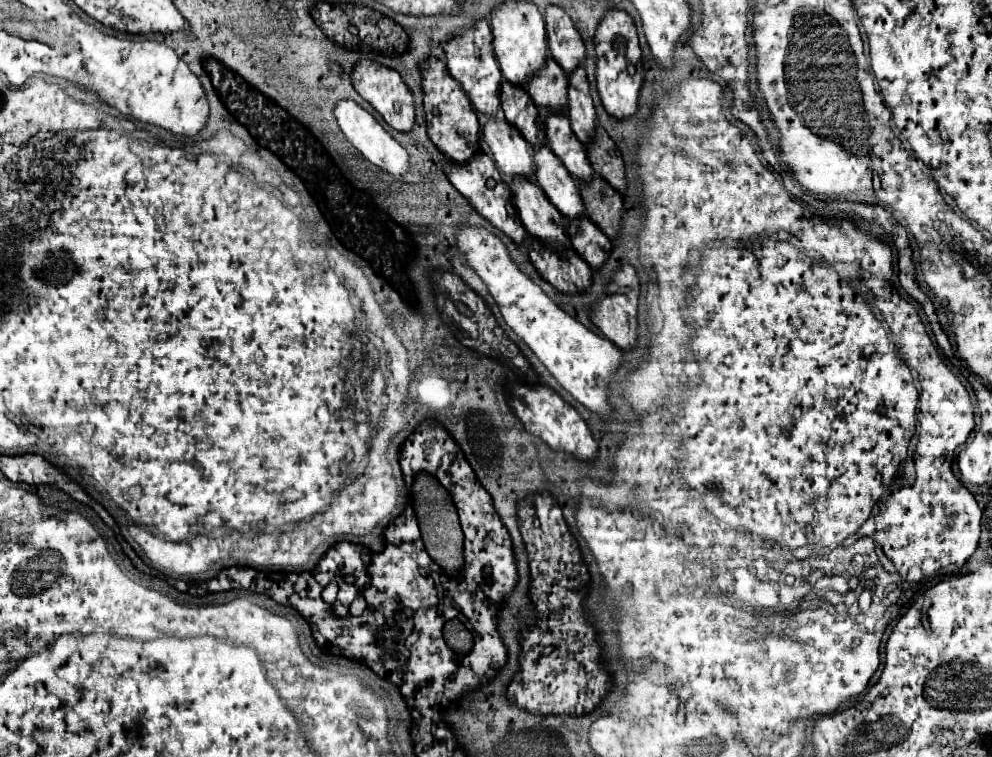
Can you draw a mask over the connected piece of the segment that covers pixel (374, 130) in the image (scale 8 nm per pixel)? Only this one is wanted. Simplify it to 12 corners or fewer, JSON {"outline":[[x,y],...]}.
{"outline":[[340,101],[346,139],[376,167],[400,179],[410,155],[358,103]]}

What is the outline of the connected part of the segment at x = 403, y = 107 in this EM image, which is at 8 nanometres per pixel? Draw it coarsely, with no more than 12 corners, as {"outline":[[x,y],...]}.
{"outline":[[360,61],[352,85],[392,129],[416,125],[412,91],[394,69]]}

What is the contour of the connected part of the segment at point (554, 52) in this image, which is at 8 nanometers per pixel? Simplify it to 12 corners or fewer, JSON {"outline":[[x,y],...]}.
{"outline":[[560,7],[546,9],[552,59],[572,73],[586,47]]}

